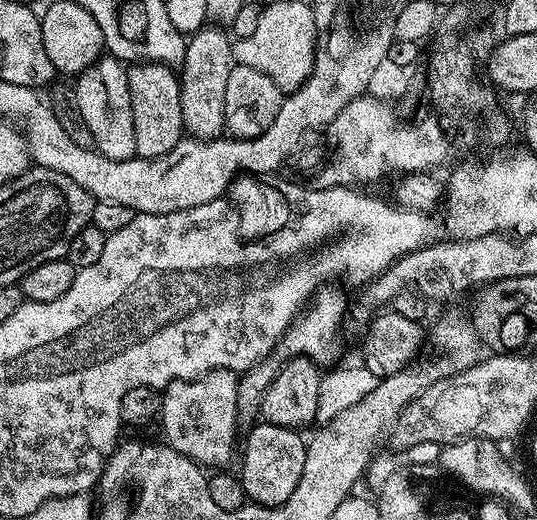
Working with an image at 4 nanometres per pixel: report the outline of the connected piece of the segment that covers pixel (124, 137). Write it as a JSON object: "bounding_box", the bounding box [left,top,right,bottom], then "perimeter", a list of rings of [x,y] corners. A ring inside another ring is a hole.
{"bounding_box":[72,56,136,160],"perimeter":[[[103,56],[98,61],[77,75],[72,89],[76,96],[76,104],[80,104],[80,116],[84,116],[84,124],[88,124],[88,132],[92,132],[94,149],[99,150],[108,160],[128,160],[136,155],[136,128],[132,128],[132,100],[128,92],[127,67],[118,58]]]}

